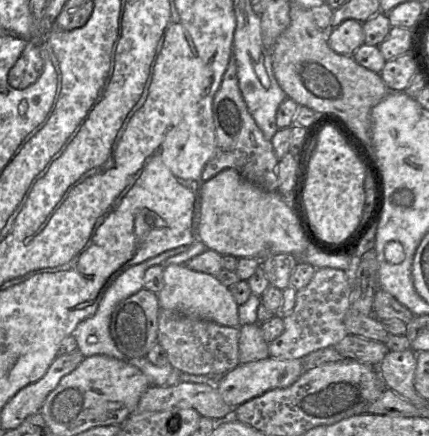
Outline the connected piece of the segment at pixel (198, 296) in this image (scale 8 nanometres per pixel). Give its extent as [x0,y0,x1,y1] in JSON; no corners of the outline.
[159,264,240,328]

